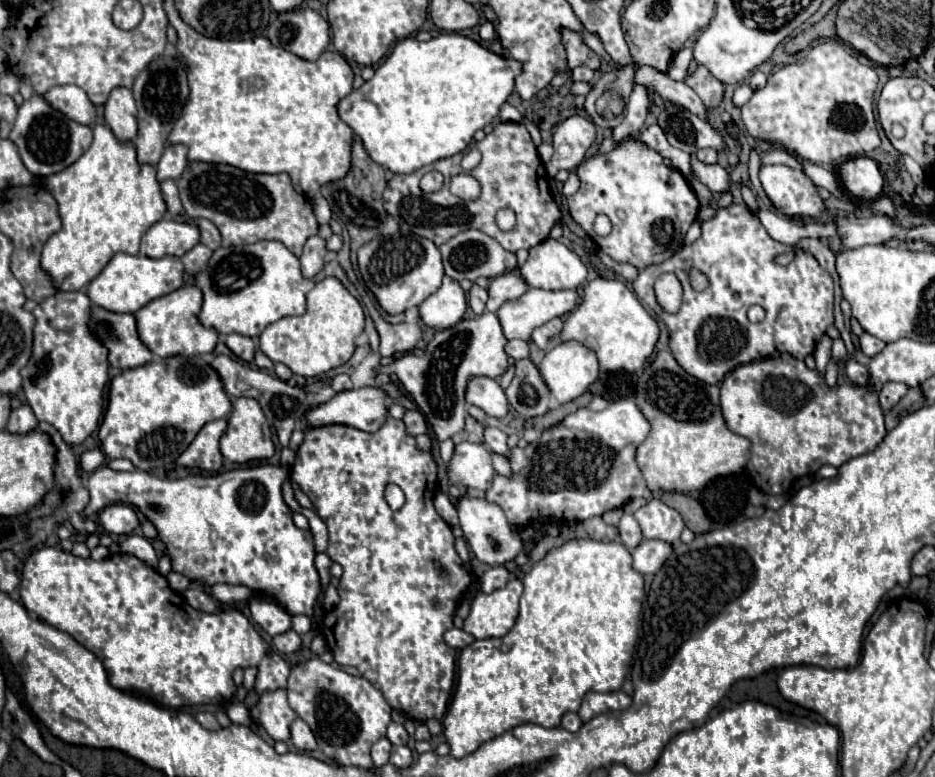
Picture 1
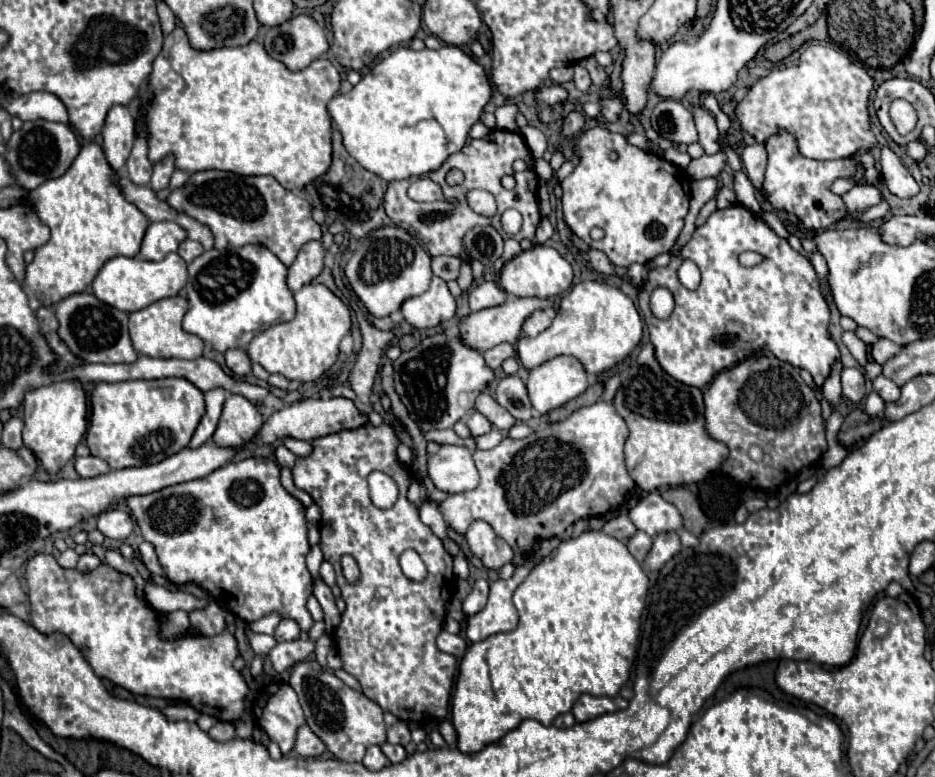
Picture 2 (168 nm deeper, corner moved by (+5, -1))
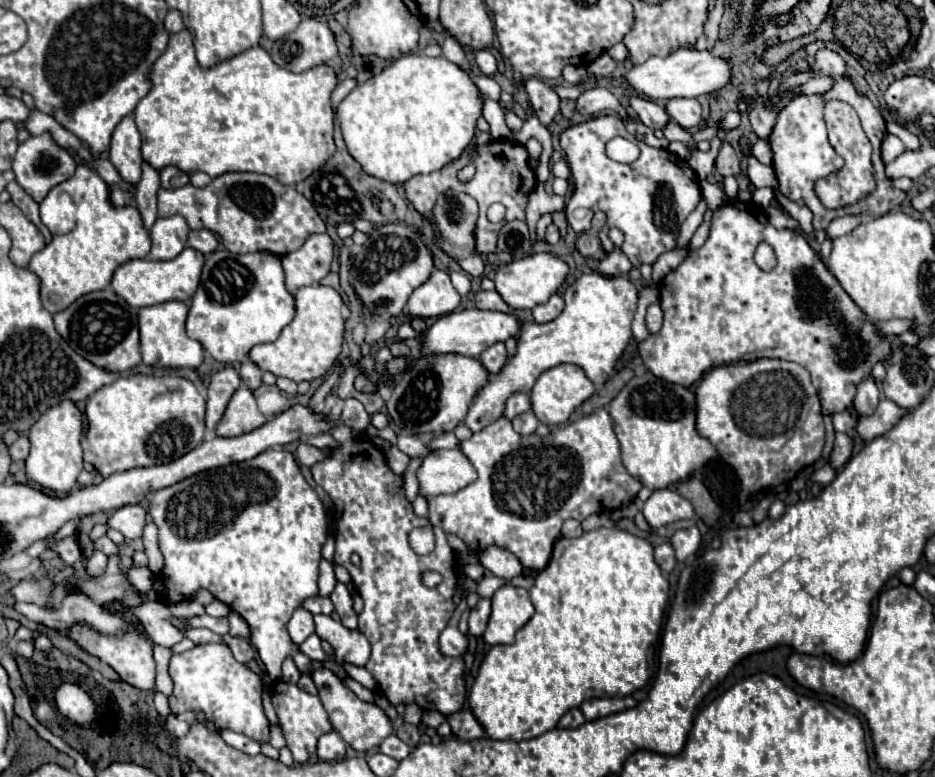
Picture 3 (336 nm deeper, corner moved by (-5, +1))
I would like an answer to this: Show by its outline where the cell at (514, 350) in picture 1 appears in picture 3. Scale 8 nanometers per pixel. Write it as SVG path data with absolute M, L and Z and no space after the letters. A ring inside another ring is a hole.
M496 342L494 346L490 346L488 350L484 350L480 354L480 362L484 364L484 368L490 372L490 374L498 374L504 364L508 362L508 354L506 354L506 346L502 342Z

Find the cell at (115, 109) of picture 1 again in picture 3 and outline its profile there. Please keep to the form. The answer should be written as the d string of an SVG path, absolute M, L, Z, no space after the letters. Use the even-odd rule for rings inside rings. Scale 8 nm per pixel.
M128 114L122 118L122 122L116 126L112 134L112 144L110 144L110 162L116 166L120 176L136 184L140 180L140 164L142 164L142 154L140 154L140 132L134 122L134 116Z

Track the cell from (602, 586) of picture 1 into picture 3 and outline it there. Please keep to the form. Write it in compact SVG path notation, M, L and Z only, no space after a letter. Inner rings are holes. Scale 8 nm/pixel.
M600 528L600 530L584 532L580 538L572 538L572 540L560 538L558 544L566 544L566 550L560 556L550 558L548 566L538 572L536 582L530 588L530 600L536 608L534 616L526 622L526 626L522 626L516 632L514 644L498 644L498 646L490 648L490 652L482 660L478 676L472 684L472 690L470 690L470 696L468 696L472 714L476 716L480 726L484 728L486 736L492 738L492 740L530 740L530 738L536 738L536 736L544 734L546 730L556 728L562 714L566 714L570 708L578 708L584 700L630 696L634 690L642 688L646 684L646 680L650 678L650 674L652 674L650 666L654 662L654 654L656 654L656 648L658 648L664 606L666 606L666 600L668 600L668 580L662 574L662 570L658 568L658 564L654 562L652 546L646 540L642 540L638 536L632 536L632 534L628 534L624 530L618 530L618 528Z

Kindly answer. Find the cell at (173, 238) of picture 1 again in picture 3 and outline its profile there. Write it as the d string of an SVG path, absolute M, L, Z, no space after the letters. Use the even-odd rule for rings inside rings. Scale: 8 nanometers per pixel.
M182 216L158 218L150 228L152 250L148 254L150 260L172 260L176 258L188 240L188 224Z

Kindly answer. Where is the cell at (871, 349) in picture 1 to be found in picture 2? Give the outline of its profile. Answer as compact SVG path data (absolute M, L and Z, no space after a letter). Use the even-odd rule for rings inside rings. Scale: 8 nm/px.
M880 340L880 342L876 342L876 344L872 344L872 350L870 350L870 354L872 354L872 358L878 362L878 364L884 364L886 360L890 360L892 356L896 356L898 352L902 350L902 346L900 344L896 344L896 342L892 342L892 340Z

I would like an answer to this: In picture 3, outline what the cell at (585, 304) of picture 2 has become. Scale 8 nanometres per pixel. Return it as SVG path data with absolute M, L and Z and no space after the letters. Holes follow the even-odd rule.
M582 274L574 284L570 284L564 292L566 308L562 314L548 322L548 324L522 324L518 334L518 348L514 358L502 368L500 374L496 374L474 398L464 424L478 432L486 428L490 422L498 420L504 414L506 398L514 390L526 390L530 392L536 378L558 364L576 364L580 366L586 376L600 384L604 382L604 372L610 372L628 346L632 338L632 320L636 312L636 300L638 290L634 284L624 276L602 276L602 274Z

